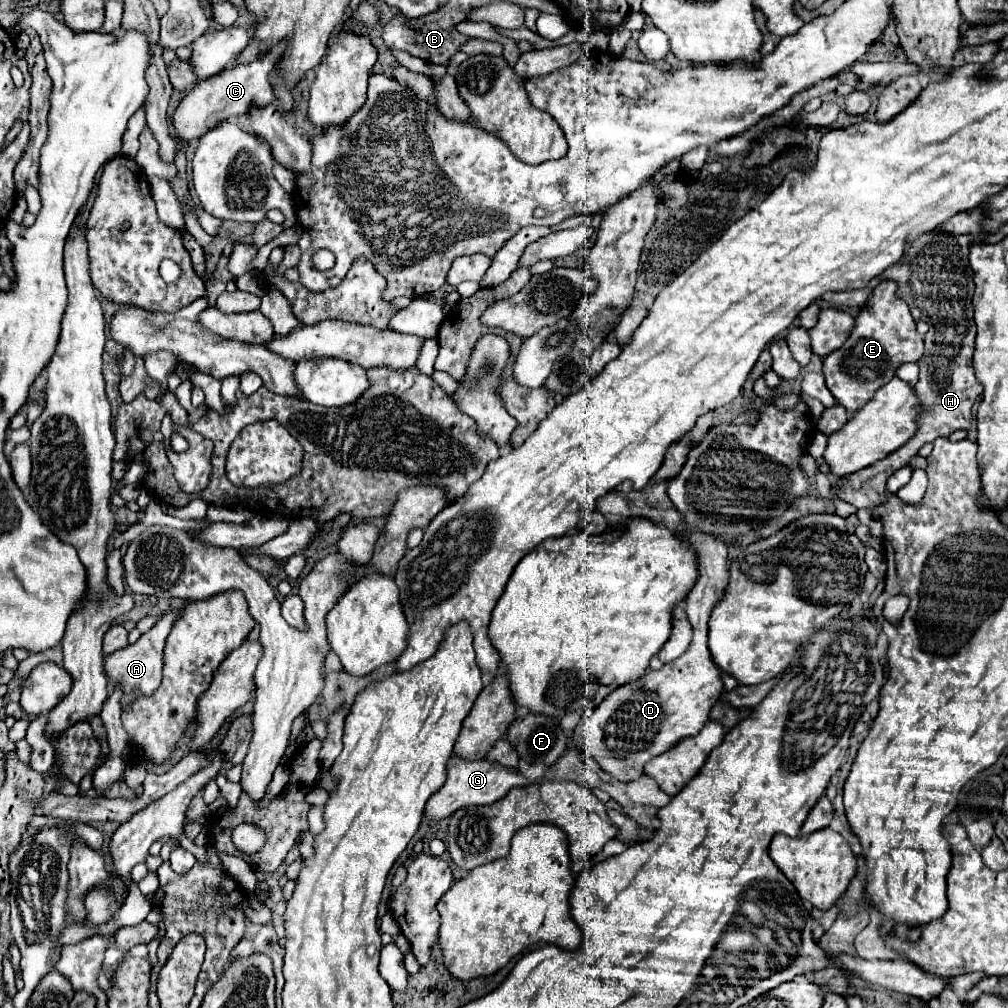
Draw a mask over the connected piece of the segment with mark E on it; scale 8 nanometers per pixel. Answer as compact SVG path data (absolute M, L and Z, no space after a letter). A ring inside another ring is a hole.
M881 280L871 292L867 304L855 316L855 328L851 330L847 342L823 358L823 374L827 388L847 410L865 406L879 386L887 384L895 370L905 362L917 362L923 356L923 338L915 330L915 320L911 318L909 306L897 296L895 280ZM875 298L895 298L891 304L873 302Z

